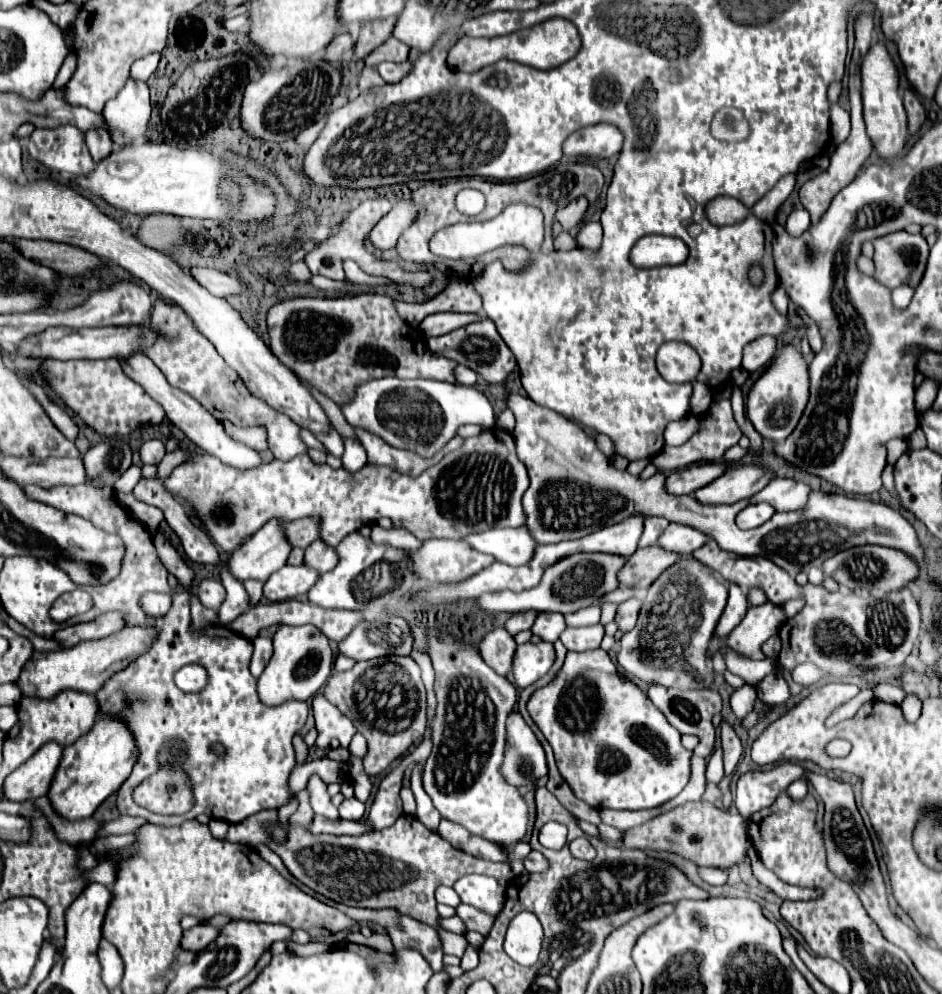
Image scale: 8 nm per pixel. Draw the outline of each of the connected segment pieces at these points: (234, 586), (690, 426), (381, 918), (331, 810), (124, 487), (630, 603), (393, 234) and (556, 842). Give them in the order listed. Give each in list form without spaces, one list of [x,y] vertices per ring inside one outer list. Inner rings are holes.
[[[221,564],[221,582],[227,590],[227,598],[221,606],[221,610],[217,612],[219,616],[219,622],[221,624],[231,624],[237,616],[241,616],[243,612],[247,612],[247,592],[243,588],[243,584],[239,580],[235,580],[229,572],[227,572],[227,566]]]
[[[697,414],[687,416],[687,420],[671,422],[671,424],[667,426],[667,430],[665,430],[665,444],[669,444],[669,446],[681,446],[681,444],[687,442],[695,432],[699,432],[701,422],[703,422],[703,416],[697,416]]]
[[[343,908],[357,922],[375,922],[387,930],[395,948],[411,948],[417,950],[433,968],[433,972],[443,968],[443,952],[437,930],[401,914],[395,908],[383,910],[363,910],[363,908]]]
[[[319,776],[309,778],[307,792],[309,792],[309,804],[315,810],[315,814],[321,814],[325,818],[339,818],[339,812],[331,804],[331,798],[327,794],[327,784]]]
[[[130,466],[115,482],[114,488],[122,493],[130,493],[141,479],[141,467]]]
[[[631,598],[623,604],[617,606],[617,614],[615,614],[615,624],[621,632],[629,632],[635,622],[637,622],[637,614],[639,614],[639,608],[641,608],[641,602],[637,598]]]
[[[409,200],[393,206],[393,210],[385,218],[381,218],[377,226],[369,232],[369,242],[377,250],[393,248],[397,244],[399,234],[415,220],[417,214],[419,214],[419,206]]]
[[[551,821],[543,826],[543,830],[539,830],[539,842],[545,848],[553,848],[553,850],[561,850],[567,842],[567,826]]]

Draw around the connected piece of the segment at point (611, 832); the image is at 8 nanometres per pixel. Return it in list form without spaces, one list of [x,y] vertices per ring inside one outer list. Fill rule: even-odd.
[[[597,824],[597,830],[599,830],[599,838],[601,838],[603,842],[619,846],[623,832],[619,832],[617,828],[611,828],[611,826],[607,826],[607,824]]]

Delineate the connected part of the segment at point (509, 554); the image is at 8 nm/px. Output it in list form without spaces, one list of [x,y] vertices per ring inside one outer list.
[[[525,524],[519,528],[491,528],[481,534],[469,534],[467,542],[475,550],[491,554],[499,562],[505,562],[511,566],[527,564],[527,560],[531,560],[537,548]]]

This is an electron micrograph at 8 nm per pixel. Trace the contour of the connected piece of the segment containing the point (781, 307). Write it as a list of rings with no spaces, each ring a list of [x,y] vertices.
[[[779,286],[779,288],[775,288],[775,292],[771,294],[771,302],[775,302],[775,306],[777,306],[777,310],[779,310],[779,312],[787,312],[789,296],[787,296],[787,292]]]

